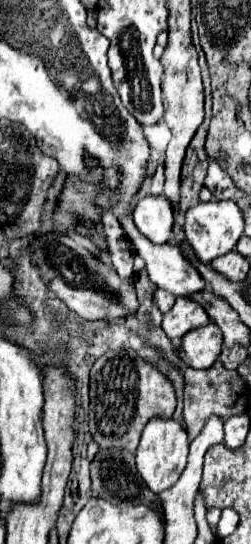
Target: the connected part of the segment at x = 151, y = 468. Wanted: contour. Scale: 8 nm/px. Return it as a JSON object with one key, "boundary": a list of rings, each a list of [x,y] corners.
{"boundary":[[[154,416],[152,420],[148,420],[148,424],[142,432],[138,450],[136,450],[136,468],[154,494],[164,492],[180,478],[180,472],[184,470],[186,458],[188,458],[188,444],[190,444],[190,440],[186,436],[184,426],[180,422],[176,422],[174,418]]]}

